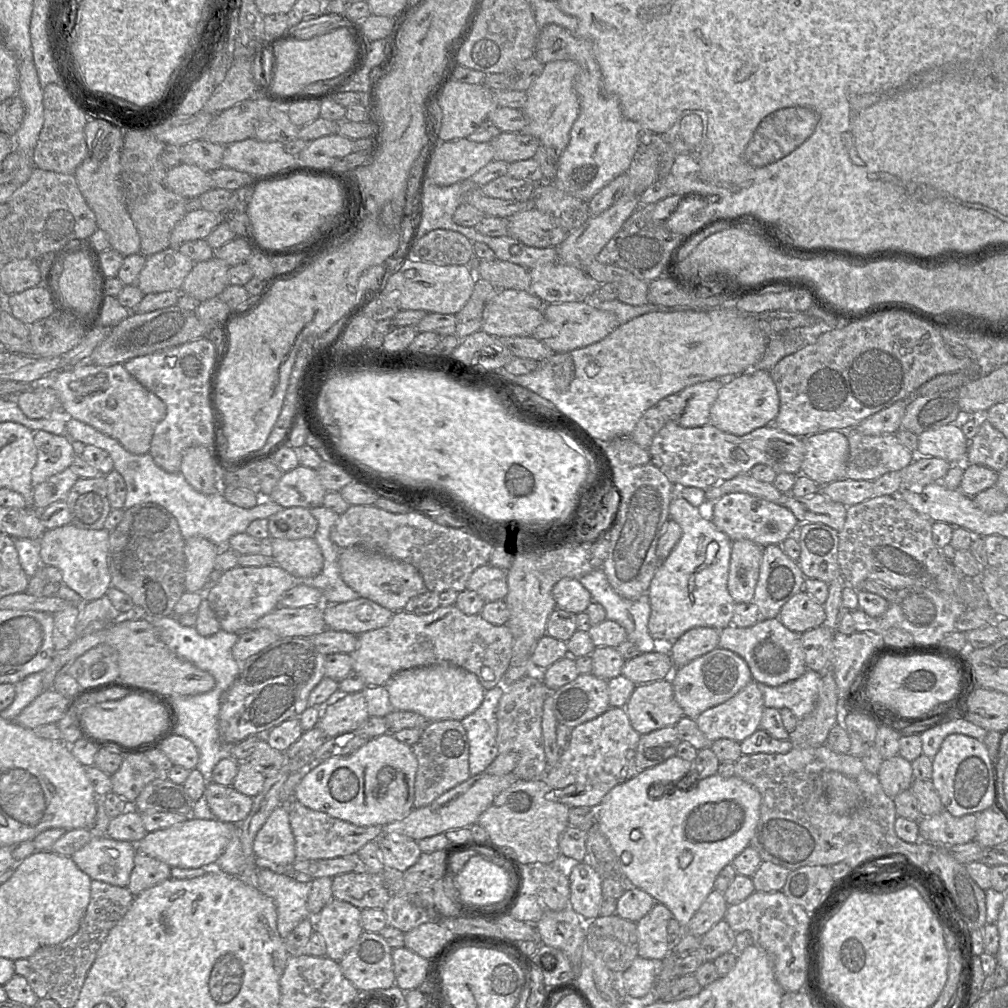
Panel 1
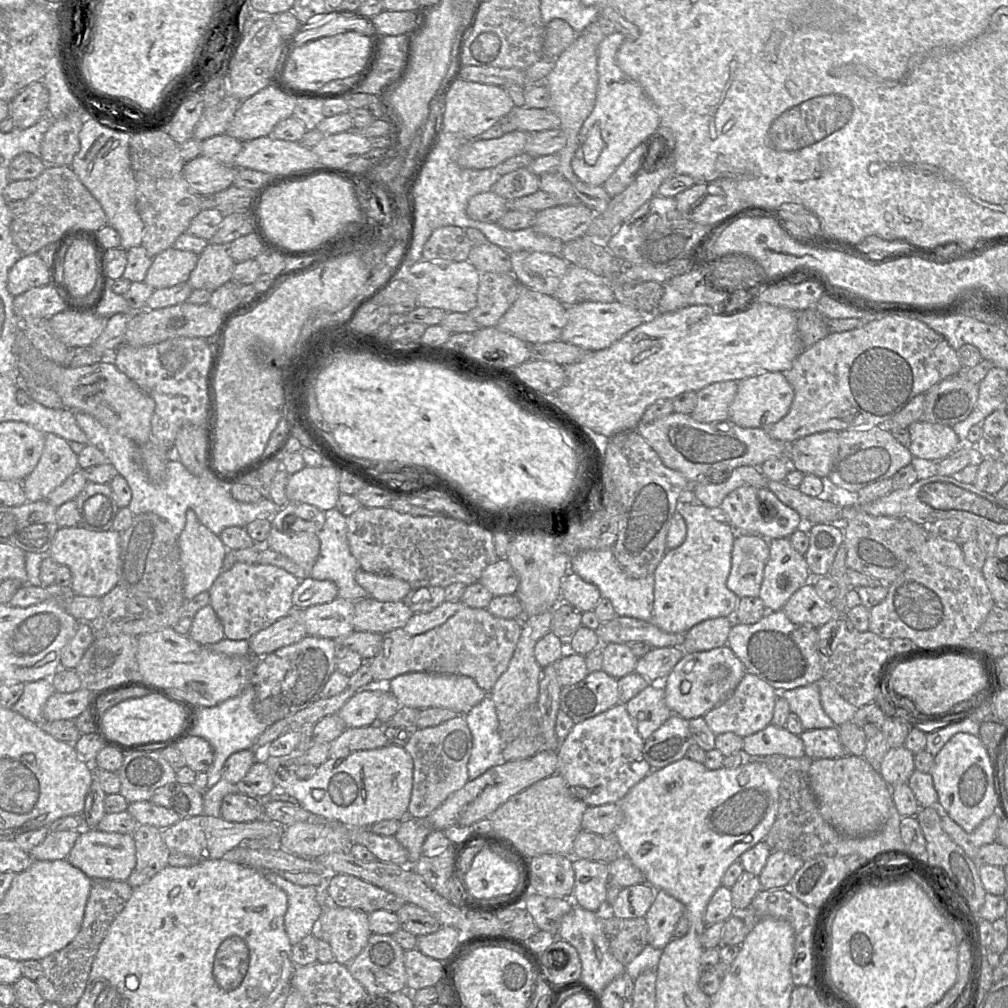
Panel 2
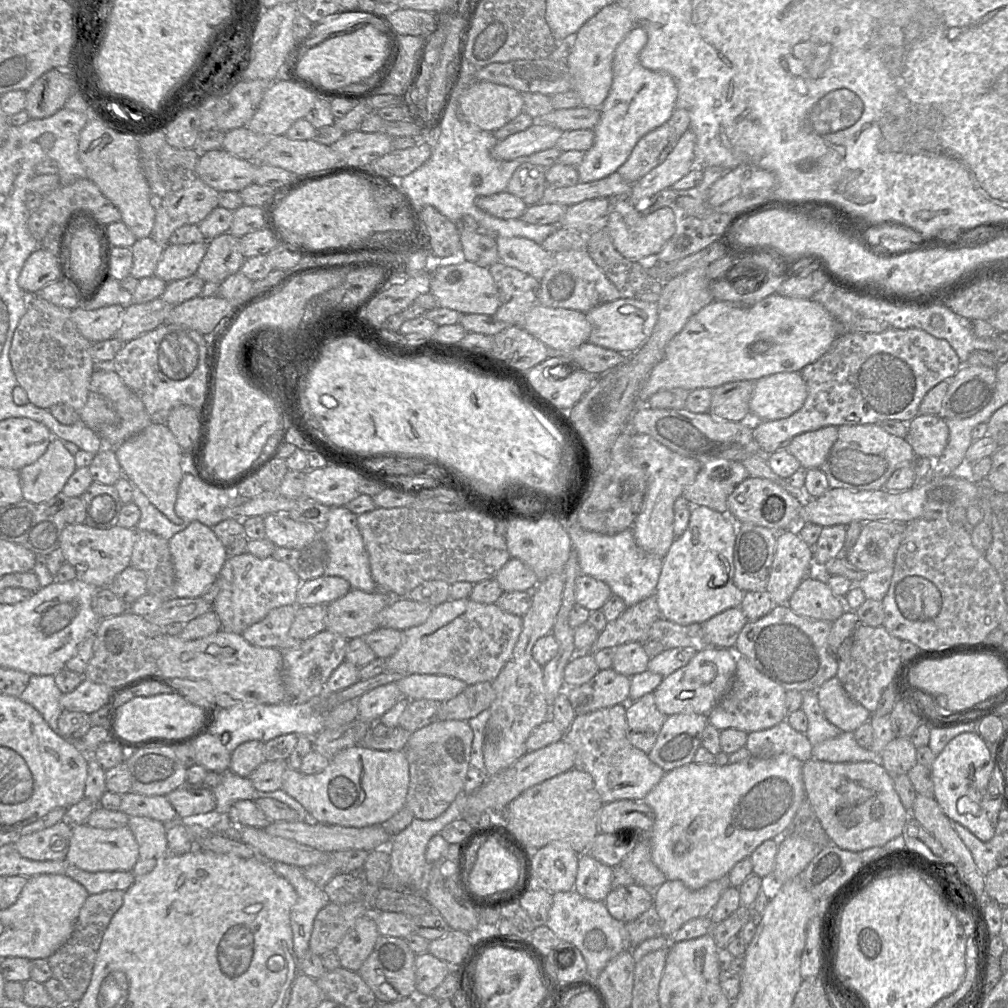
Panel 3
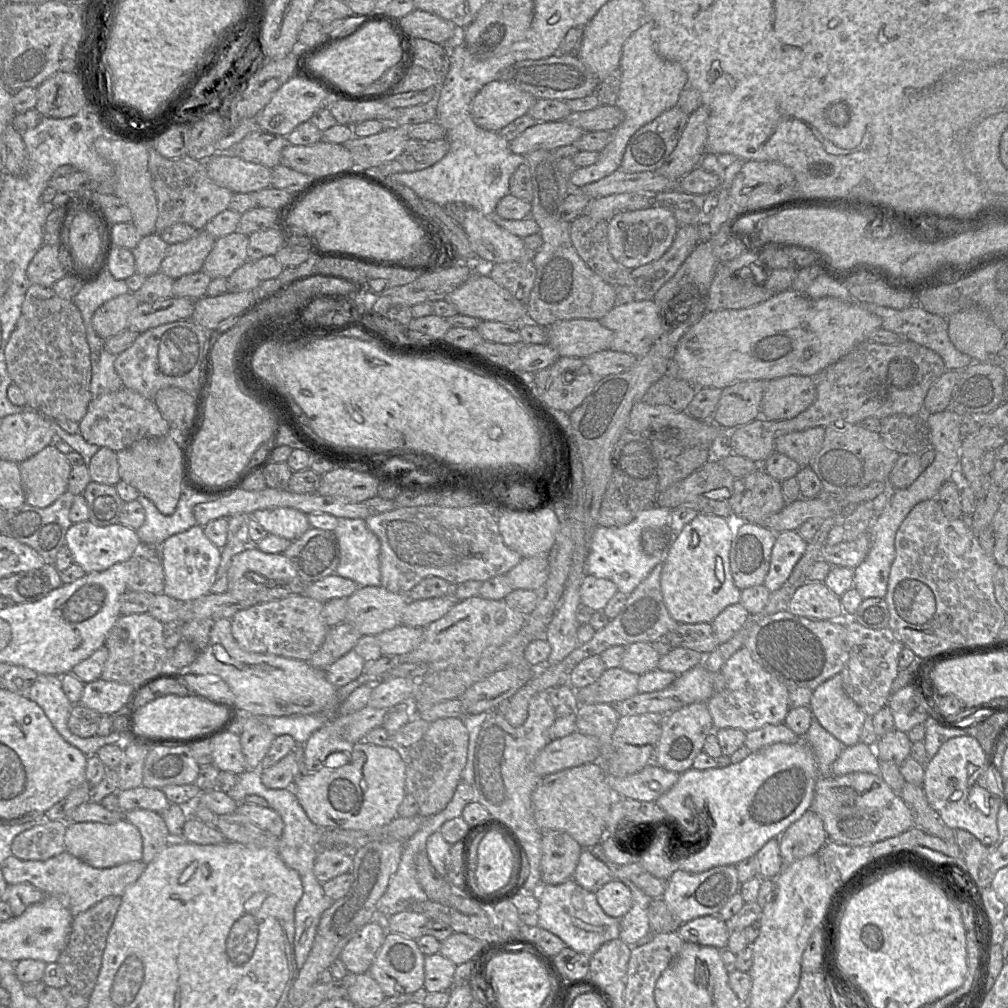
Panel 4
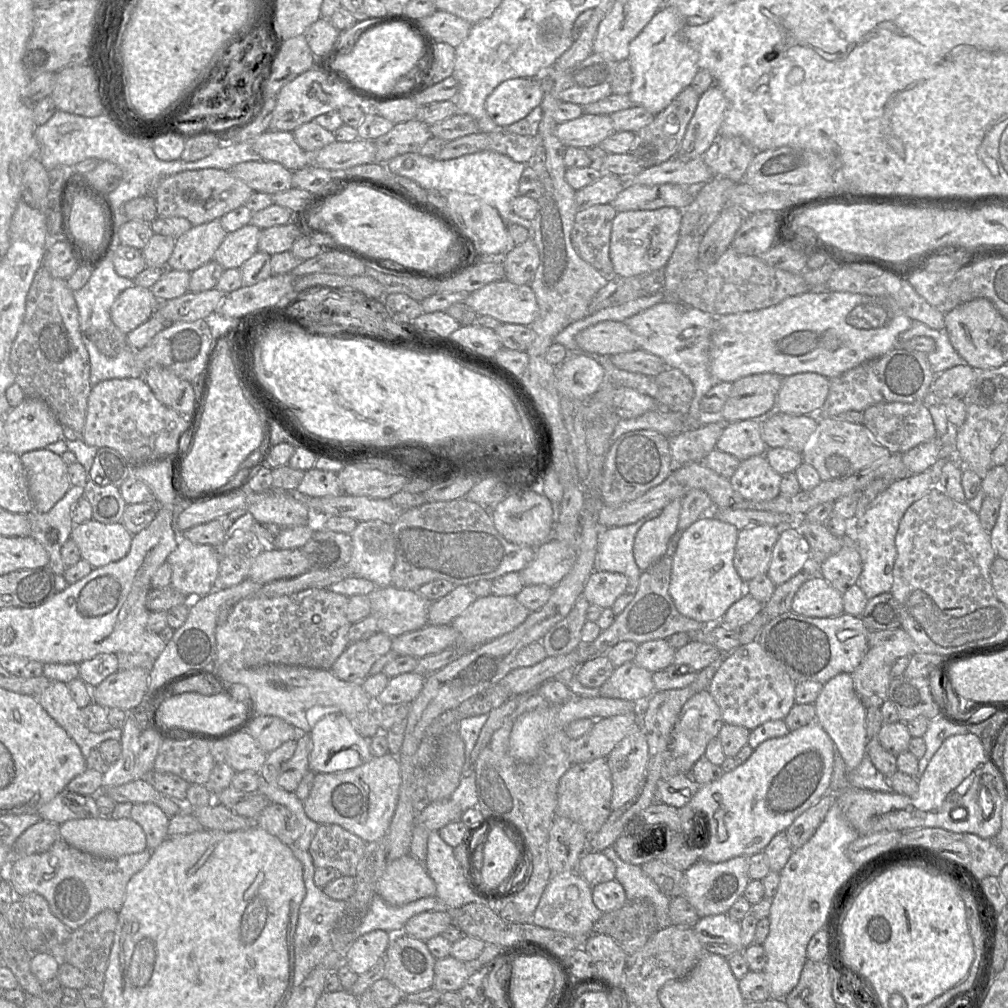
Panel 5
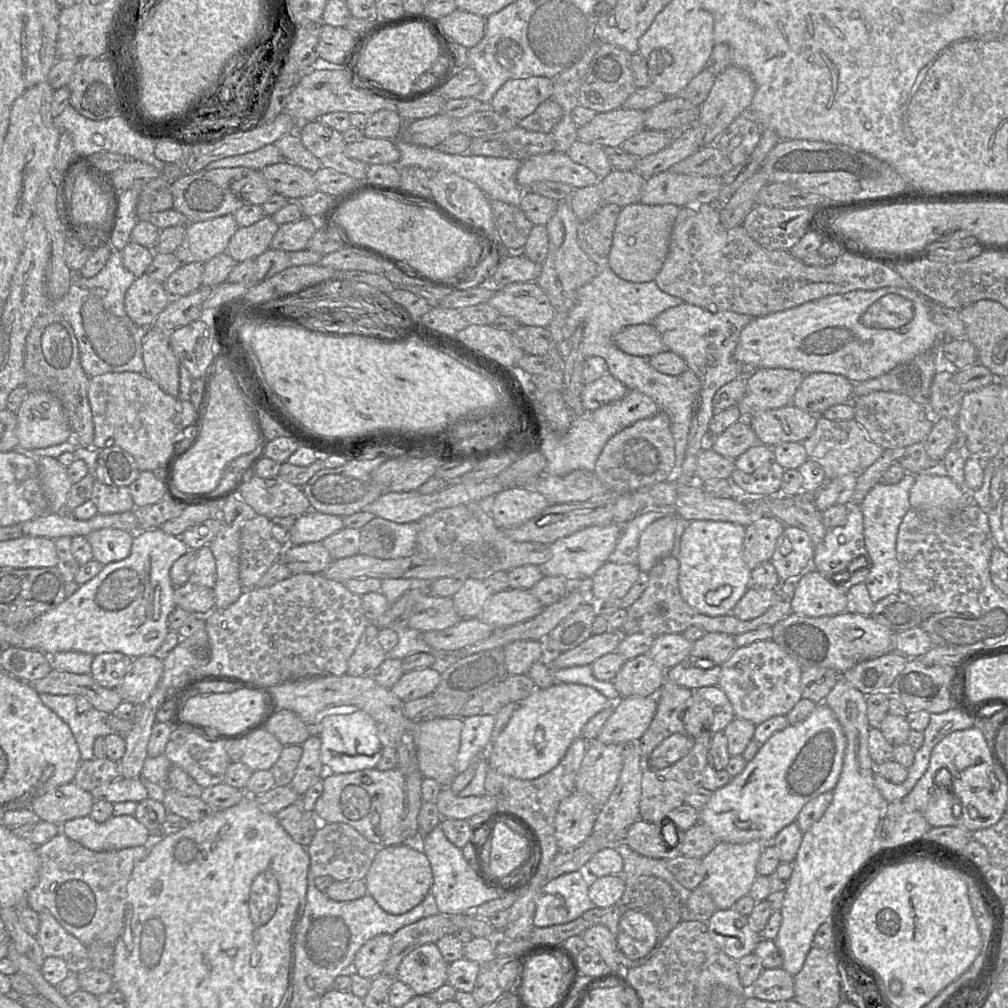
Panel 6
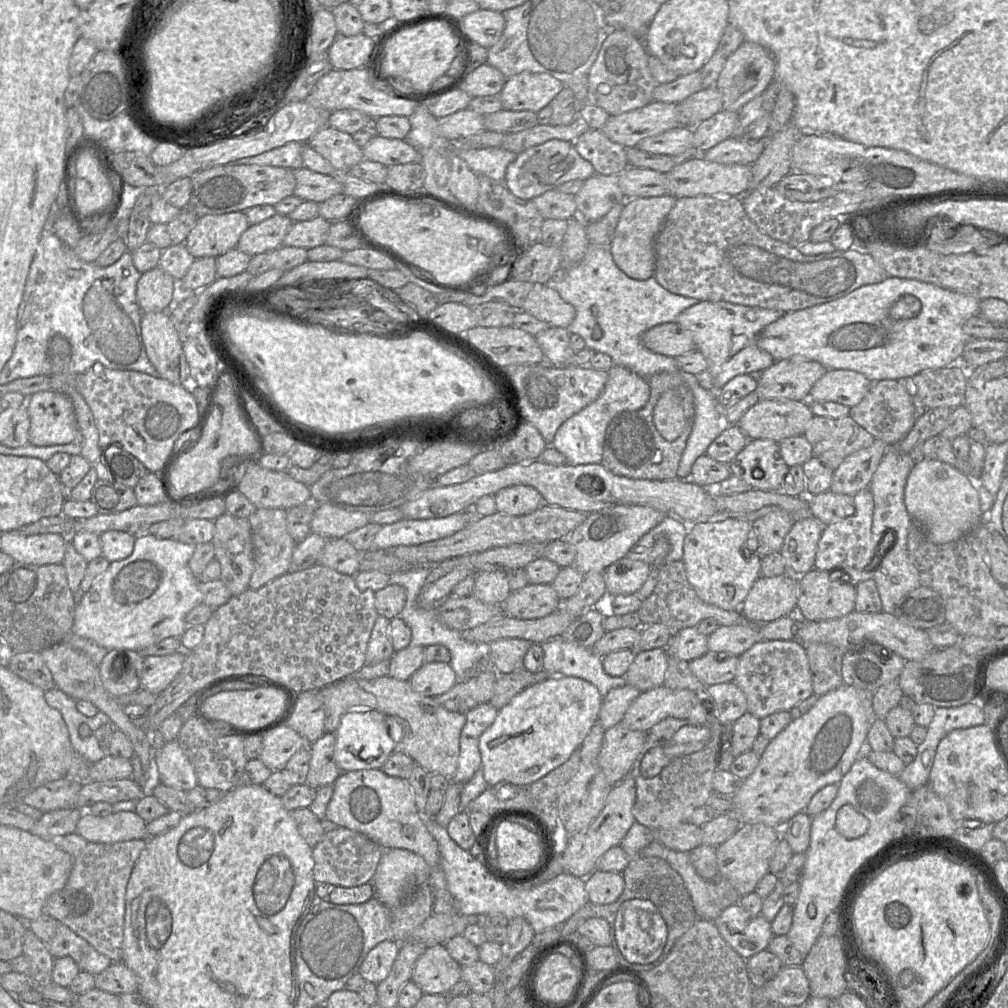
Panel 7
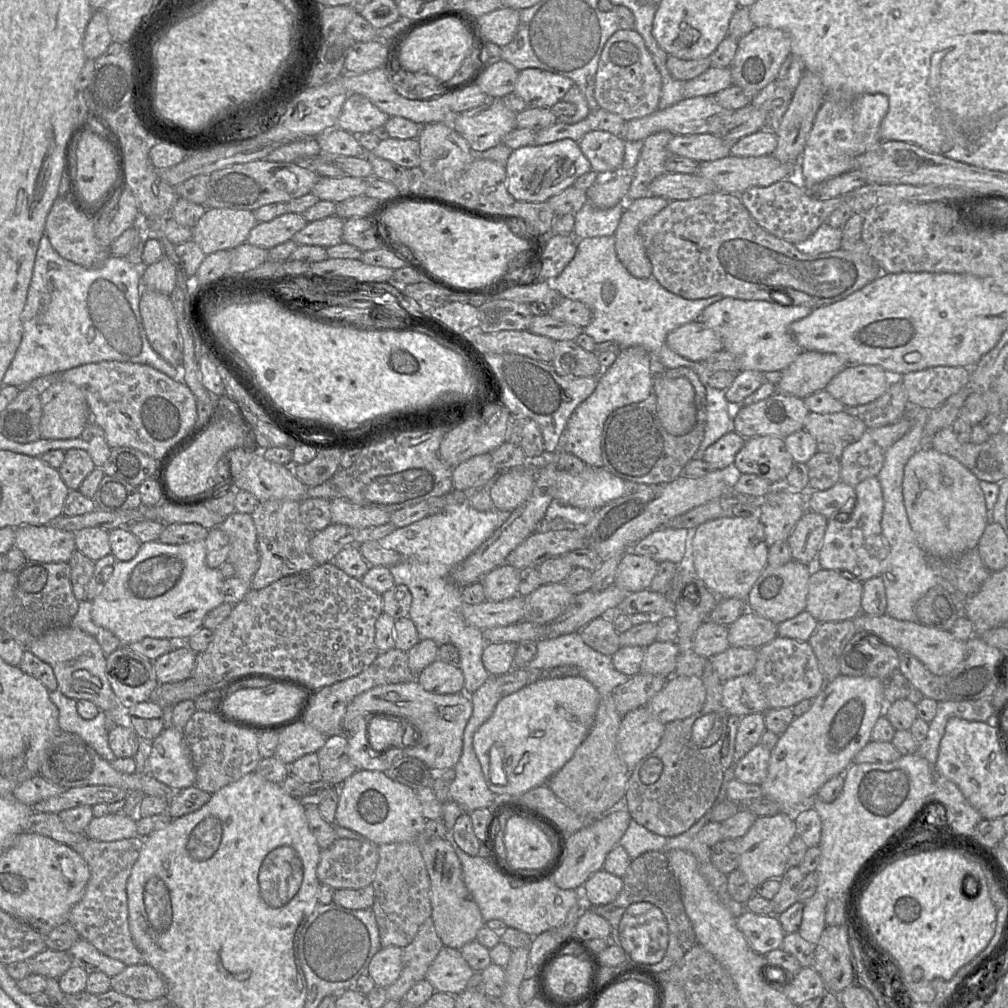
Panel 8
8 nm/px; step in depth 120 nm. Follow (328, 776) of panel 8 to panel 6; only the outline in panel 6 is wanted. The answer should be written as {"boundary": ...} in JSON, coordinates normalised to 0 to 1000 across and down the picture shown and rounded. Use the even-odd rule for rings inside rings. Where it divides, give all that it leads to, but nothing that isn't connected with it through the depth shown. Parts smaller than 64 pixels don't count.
{"boundary":[[[308,730],[300,737],[300,750],[294,761],[292,771],[286,779],[296,789],[301,789],[313,776],[324,767],[317,753],[318,734]]]}

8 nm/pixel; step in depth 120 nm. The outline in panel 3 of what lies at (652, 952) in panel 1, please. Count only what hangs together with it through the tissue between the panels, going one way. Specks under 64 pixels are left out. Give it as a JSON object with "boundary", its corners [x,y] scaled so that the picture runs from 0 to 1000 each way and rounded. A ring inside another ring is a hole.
{"boundary":[[[721,870],[686,883],[674,873],[661,873],[651,881],[649,900],[657,915],[657,928],[667,931],[686,912],[703,910],[716,886],[723,880]]]}

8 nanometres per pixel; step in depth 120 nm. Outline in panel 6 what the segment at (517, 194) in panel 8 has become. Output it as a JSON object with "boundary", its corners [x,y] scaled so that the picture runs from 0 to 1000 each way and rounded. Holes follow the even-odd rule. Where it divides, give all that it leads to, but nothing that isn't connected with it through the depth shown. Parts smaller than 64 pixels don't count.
{"boundary":[[[547,150],[519,159],[512,172],[512,181],[519,188],[538,179],[558,181],[573,188],[592,183],[594,177],[583,166],[567,160],[563,152]]]}

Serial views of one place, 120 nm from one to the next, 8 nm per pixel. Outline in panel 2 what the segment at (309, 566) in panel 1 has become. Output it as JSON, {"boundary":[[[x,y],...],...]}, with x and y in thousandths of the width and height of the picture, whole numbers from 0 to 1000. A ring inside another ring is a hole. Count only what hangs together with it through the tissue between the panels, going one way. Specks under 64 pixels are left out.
{"boundary":[[[269,524],[261,541],[281,550],[298,562],[312,562],[317,548],[317,536],[312,528],[282,529]]]}

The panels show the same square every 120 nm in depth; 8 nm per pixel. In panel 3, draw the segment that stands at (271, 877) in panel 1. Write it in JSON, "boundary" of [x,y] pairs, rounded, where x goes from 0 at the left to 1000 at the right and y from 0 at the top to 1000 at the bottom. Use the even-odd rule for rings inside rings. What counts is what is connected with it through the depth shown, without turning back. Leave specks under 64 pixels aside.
{"boundary":[[[269,855],[270,862],[284,872],[295,886],[295,894],[288,905],[288,917],[291,927],[291,939],[295,950],[301,950],[307,942],[307,934],[312,912],[326,892],[313,876],[305,872],[301,862],[281,855]]]}

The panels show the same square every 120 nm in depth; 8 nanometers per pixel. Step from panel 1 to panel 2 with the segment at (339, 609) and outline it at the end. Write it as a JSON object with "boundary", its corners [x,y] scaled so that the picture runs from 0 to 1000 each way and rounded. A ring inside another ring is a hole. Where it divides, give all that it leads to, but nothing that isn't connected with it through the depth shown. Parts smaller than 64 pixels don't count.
{"boundary":[[[364,591],[352,597],[351,626],[366,626],[381,630],[402,621],[410,609],[400,596],[378,597]]]}

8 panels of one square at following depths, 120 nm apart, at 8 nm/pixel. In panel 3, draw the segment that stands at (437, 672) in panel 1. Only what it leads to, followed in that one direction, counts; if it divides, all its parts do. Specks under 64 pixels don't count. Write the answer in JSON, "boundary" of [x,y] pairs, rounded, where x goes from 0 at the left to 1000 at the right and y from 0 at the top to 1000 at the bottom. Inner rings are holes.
{"boundary":[[[409,669],[393,677],[400,692],[444,695],[464,681],[460,676],[440,670]]]}

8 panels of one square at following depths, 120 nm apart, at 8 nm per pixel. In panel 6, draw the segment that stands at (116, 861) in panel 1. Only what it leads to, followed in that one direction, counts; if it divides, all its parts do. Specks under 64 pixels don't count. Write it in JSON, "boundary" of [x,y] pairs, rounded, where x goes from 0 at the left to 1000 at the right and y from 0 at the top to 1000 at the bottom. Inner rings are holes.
{"boundary":[[[133,809],[111,810],[104,815],[96,815],[90,810],[73,812],[61,819],[61,825],[81,839],[93,844],[119,843],[127,840],[149,838],[152,829]]]}

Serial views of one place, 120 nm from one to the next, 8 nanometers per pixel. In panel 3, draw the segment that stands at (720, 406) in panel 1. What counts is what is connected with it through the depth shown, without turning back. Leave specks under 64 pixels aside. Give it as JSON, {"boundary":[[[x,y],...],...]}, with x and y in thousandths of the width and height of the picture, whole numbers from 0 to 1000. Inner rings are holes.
{"boundary":[[[775,369],[749,378],[743,400],[743,418],[781,415],[792,408],[801,394],[801,383],[793,369]]]}

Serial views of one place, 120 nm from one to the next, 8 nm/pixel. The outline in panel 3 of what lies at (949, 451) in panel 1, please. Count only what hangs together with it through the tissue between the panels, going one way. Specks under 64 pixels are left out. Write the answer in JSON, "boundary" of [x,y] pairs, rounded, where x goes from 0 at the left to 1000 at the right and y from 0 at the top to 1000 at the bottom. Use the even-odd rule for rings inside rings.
{"boundary":[[[910,412],[900,420],[899,438],[910,454],[929,456],[934,452],[941,436],[941,427],[932,412]]]}

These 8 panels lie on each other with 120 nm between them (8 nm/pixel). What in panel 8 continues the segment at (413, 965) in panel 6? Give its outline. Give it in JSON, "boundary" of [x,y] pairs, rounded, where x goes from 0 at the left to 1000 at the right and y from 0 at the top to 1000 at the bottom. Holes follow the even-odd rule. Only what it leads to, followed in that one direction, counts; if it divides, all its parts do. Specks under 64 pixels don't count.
{"boundary":[[[439,938],[426,958],[422,971],[433,984],[453,988],[462,981],[470,965],[455,941]]]}

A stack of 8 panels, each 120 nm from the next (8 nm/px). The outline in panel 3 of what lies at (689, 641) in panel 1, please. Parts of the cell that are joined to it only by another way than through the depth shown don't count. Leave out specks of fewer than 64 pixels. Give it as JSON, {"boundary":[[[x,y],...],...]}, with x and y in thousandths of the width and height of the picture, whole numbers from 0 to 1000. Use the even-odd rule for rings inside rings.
{"boundary":[[[734,602],[724,603],[697,618],[702,642],[727,644],[732,630],[742,617]]]}

